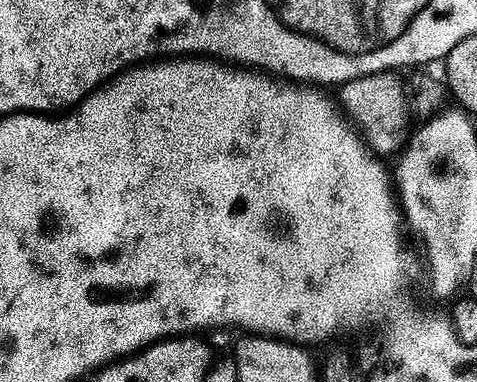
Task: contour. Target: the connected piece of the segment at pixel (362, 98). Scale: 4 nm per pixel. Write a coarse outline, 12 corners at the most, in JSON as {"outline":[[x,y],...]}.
{"outline":[[396,73],[338,91],[344,114],[381,157],[410,138],[408,93]]}

